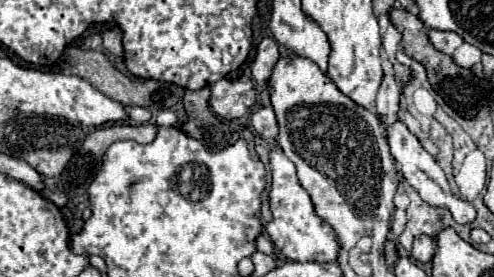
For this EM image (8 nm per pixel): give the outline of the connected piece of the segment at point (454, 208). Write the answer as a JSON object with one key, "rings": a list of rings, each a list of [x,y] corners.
{"rings":[[[396,121],[392,125],[386,125],[386,137],[388,137],[388,145],[390,145],[390,153],[392,157],[400,163],[402,167],[402,175],[404,179],[418,191],[418,195],[432,207],[444,207],[452,213],[454,221],[460,223],[460,225],[468,225],[468,223],[474,223],[476,219],[476,209],[472,207],[472,203],[456,197],[452,191],[450,191],[450,185],[448,185],[448,179],[444,175],[444,171],[440,169],[440,165],[434,161],[432,155],[426,153],[426,149],[420,145],[420,141],[408,131],[408,127],[402,123],[402,121]]]}

